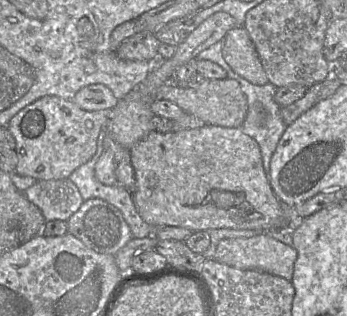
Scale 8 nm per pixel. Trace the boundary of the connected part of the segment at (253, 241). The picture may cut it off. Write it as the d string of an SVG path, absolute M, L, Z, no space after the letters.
M264 233L249 238L222 239L214 258L234 268L267 272L291 281L297 255L293 246Z

